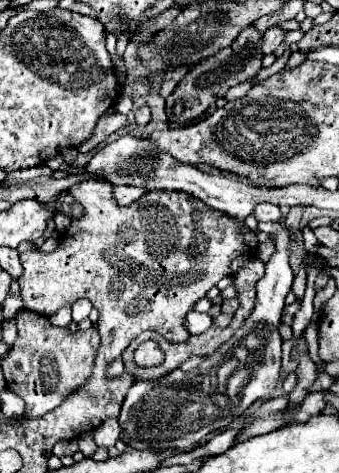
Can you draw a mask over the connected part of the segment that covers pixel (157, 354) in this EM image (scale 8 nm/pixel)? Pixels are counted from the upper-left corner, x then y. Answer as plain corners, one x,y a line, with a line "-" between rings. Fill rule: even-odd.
145,341
135,351
135,363
139,367
153,367
163,363
163,351
155,341

